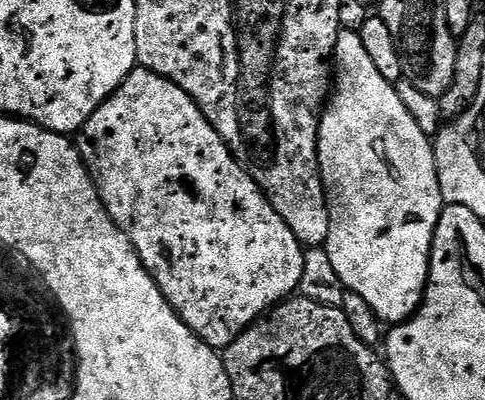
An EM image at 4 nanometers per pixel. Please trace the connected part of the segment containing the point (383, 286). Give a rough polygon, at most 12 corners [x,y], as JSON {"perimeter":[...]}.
{"perimeter":[[362,45],[320,117],[326,250],[416,314],[446,206],[434,143]]}

